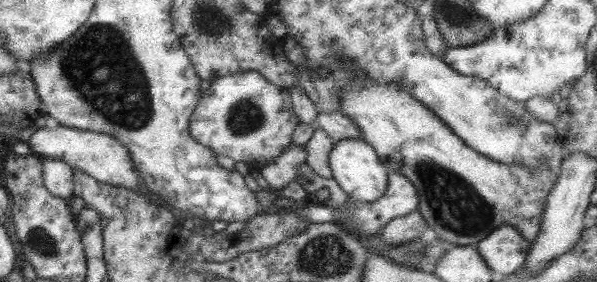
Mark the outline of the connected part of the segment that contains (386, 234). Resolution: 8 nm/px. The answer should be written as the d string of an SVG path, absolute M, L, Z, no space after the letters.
M419 211L409 215L398 216L382 227L381 239L385 245L397 245L398 242L407 243L419 237L428 225Z

